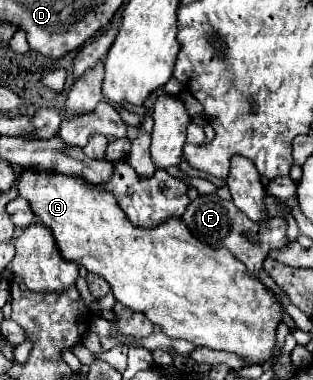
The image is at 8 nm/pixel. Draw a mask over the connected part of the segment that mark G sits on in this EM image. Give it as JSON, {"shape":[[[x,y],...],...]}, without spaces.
{"shape":[[[22,170],[22,174],[18,174],[16,186],[18,186],[18,190],[20,190],[20,196],[30,202],[30,208],[32,208],[34,216],[40,220],[40,224],[44,224],[44,226],[52,232],[52,236],[54,236],[54,240],[56,240],[56,246],[58,246],[58,250],[60,250],[60,256],[62,256],[64,260],[70,260],[70,262],[76,262],[76,264],[84,266],[84,268],[86,268],[88,272],[92,272],[92,274],[102,276],[102,278],[110,284],[110,288],[112,288],[112,292],[114,292],[114,298],[116,298],[118,302],[122,302],[122,304],[128,306],[130,310],[144,312],[144,314],[148,316],[148,320],[154,322],[156,326],[160,326],[166,336],[170,336],[170,338],[184,338],[184,340],[188,340],[188,342],[192,342],[192,344],[196,344],[196,346],[206,346],[206,348],[212,348],[212,350],[234,352],[234,354],[246,358],[246,364],[262,364],[266,358],[272,356],[272,348],[274,348],[274,342],[276,342],[276,326],[278,326],[278,322],[280,322],[280,318],[282,318],[280,312],[278,312],[278,304],[272,300],[272,296],[266,292],[266,286],[262,286],[262,282],[260,282],[258,278],[250,278],[250,276],[246,274],[246,268],[244,268],[242,262],[238,262],[228,250],[214,250],[214,248],[202,244],[200,240],[196,240],[180,218],[168,218],[166,222],[162,222],[162,224],[158,224],[158,226],[154,226],[154,228],[150,228],[150,230],[140,228],[140,226],[134,226],[134,224],[122,214],[122,208],[118,206],[116,198],[114,198],[108,190],[102,190],[100,184],[88,184],[88,182],[84,182],[84,180],[78,178],[78,176],[62,176],[62,174],[58,174],[58,172],[44,172],[44,170],[42,170],[42,172],[34,174],[34,170]]]}

